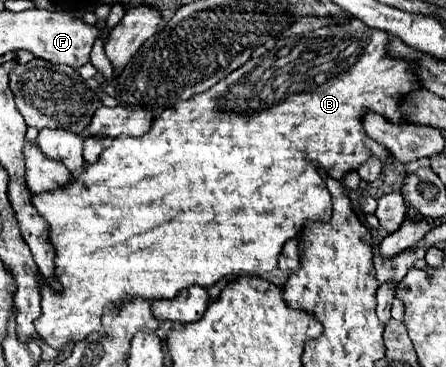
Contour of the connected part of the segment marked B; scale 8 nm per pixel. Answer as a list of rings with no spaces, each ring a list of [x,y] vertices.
[[[353,19],[351,23],[345,25],[329,25],[315,31],[307,31],[303,35],[287,37],[279,41],[271,49],[271,53],[249,59],[243,67],[235,69],[231,75],[221,79],[215,87],[207,89],[205,93],[199,93],[189,101],[179,101],[173,107],[167,107],[159,117],[153,119],[151,131],[147,131],[147,135],[141,137],[121,135],[119,139],[111,139],[105,151],[99,155],[99,159],[95,163],[87,163],[81,171],[77,171],[77,177],[73,177],[67,185],[55,191],[31,195],[31,203],[35,205],[39,215],[47,221],[49,243],[55,249],[55,273],[51,279],[63,287],[61,291],[55,291],[49,285],[49,279],[45,279],[41,273],[35,275],[37,283],[41,285],[41,297],[43,297],[43,313],[39,319],[35,319],[35,329],[39,333],[39,339],[49,343],[57,351],[63,351],[67,345],[83,341],[93,331],[105,335],[101,327],[101,315],[107,305],[123,305],[131,299],[147,299],[147,301],[175,299],[179,291],[191,285],[211,287],[213,283],[217,283],[227,275],[265,275],[271,269],[275,269],[281,247],[289,239],[299,235],[305,221],[327,221],[331,217],[331,195],[325,183],[321,181],[317,167],[323,167],[335,179],[343,179],[345,173],[357,169],[371,153],[383,159],[387,159],[389,155],[389,151],[383,145],[375,143],[365,135],[361,125],[363,111],[371,109],[399,123],[401,119],[405,119],[397,109],[399,99],[411,89],[417,89],[419,85],[415,81],[415,75],[407,71],[405,59],[387,57],[385,43],[387,43],[387,35],[383,31],[363,25],[359,19]]]

